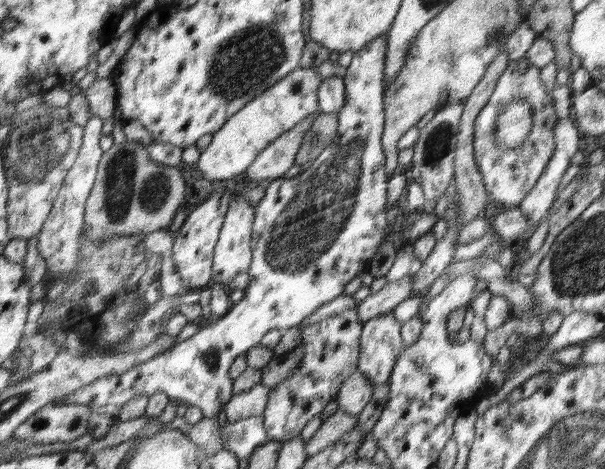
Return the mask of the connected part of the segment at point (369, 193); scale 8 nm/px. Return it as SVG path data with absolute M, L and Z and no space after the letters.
M388 31L379 35L378 38L373 39L368 43L362 50L353 55L353 61L346 68L346 74L343 77L345 81L346 90L346 103L340 111L338 111L338 125L336 137L332 140L330 145L327 145L322 153L314 160L311 167L304 172L300 172L292 178L278 178L272 182L272 185L265 189L265 194L263 200L255 207L256 218L254 222L253 229L253 259L252 265L250 265L247 271L250 277L250 283L243 290L244 298L235 303L234 307L226 313L221 319L218 319L216 323L204 327L204 329L198 331L196 334L192 335L186 341L178 343L174 348L169 351L154 357L154 359L136 367L130 368L130 371L126 371L122 375L115 373L114 375L104 375L98 381L92 382L88 387L84 389L80 388L78 391L66 395L62 398L60 403L64 404L82 404L82 405L92 405L94 408L102 407L103 405L109 406L110 404L118 404L120 407L125 407L126 403L130 400L135 400L138 394L146 394L150 397L152 394L157 394L158 392L165 393L170 399L178 400L179 403L185 403L187 405L192 405L199 407L204 414L204 418L212 419L213 417L222 417L222 411L225 409L227 403L229 403L230 398L233 397L233 379L228 376L228 370L230 365L232 365L235 359L246 354L246 351L256 347L256 345L261 345L262 337L265 333L270 330L280 330L286 331L289 328L298 326L310 315L314 314L314 311L319 310L325 303L332 302L335 298L338 298L344 292L346 285L356 278L360 273L364 273L368 269L368 261L374 257L374 253L378 251L378 247L382 245L382 239L384 239L384 233L386 233L386 225L388 225L388 217L386 217L386 172L384 171L384 152L382 151L382 143L380 143L380 137L382 135L382 129L384 129L384 113L382 113L382 93L385 93L385 59L388 53Z

